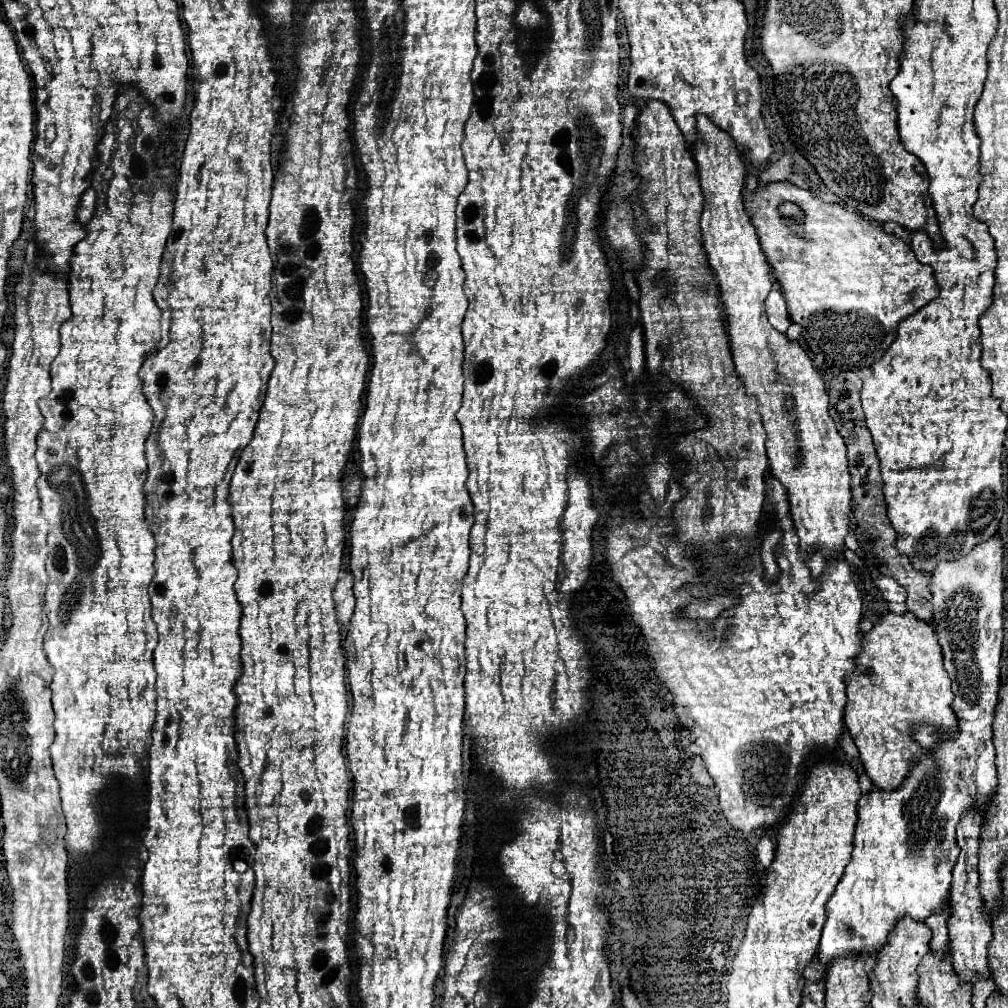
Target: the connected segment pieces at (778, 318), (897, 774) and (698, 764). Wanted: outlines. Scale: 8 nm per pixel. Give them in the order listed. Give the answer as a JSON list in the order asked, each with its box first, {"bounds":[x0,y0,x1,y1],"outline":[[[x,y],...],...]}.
[{"bounds":[767,291,791,333],"outline":[[[771,291],[769,297],[767,297],[767,315],[769,315],[769,321],[775,325],[777,331],[785,333],[787,327],[791,325],[789,321],[789,315],[787,315],[787,305],[785,305],[785,299],[781,295],[781,291]]]},{"bounds":[845,613,957,789],"outline":[[[887,613],[879,617],[879,621],[873,625],[869,633],[863,635],[861,641],[861,653],[855,659],[857,669],[847,679],[847,705],[845,705],[845,727],[849,729],[865,773],[871,777],[871,781],[881,789],[899,787],[909,769],[915,765],[917,757],[923,755],[923,749],[913,739],[913,725],[917,723],[933,723],[943,727],[943,735],[955,735],[957,717],[951,709],[953,691],[951,691],[951,679],[947,671],[943,669],[943,655],[937,643],[937,637],[933,633],[933,627],[919,617],[907,613]]]},{"bounds":[691,757,713,787],"outline":[[[693,757],[691,775],[693,775],[693,779],[695,779],[699,785],[713,787],[713,779],[709,777],[709,773],[707,773],[707,769],[705,769],[705,765],[703,765],[703,759],[701,759],[701,757]]]}]

